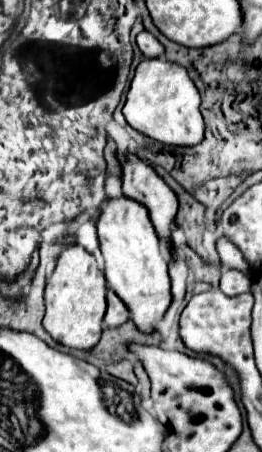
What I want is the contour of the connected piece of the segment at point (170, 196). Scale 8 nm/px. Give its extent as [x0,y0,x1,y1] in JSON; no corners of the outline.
[117,154,179,248]

